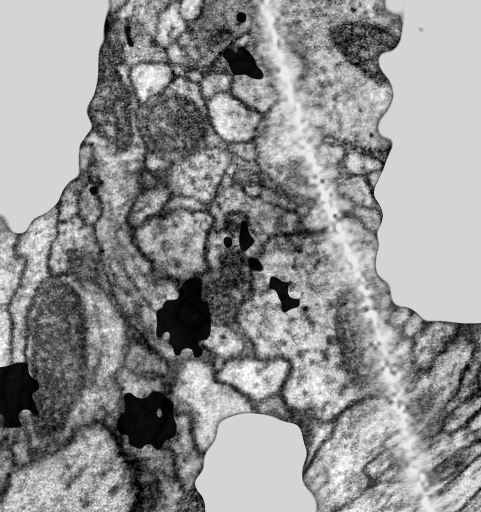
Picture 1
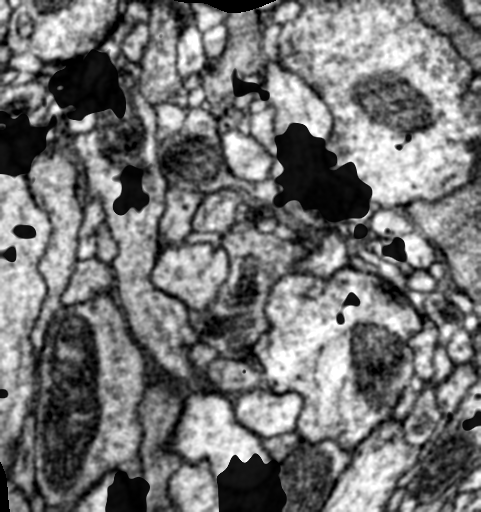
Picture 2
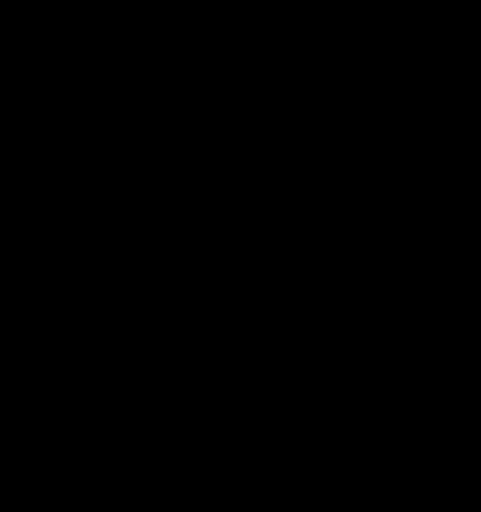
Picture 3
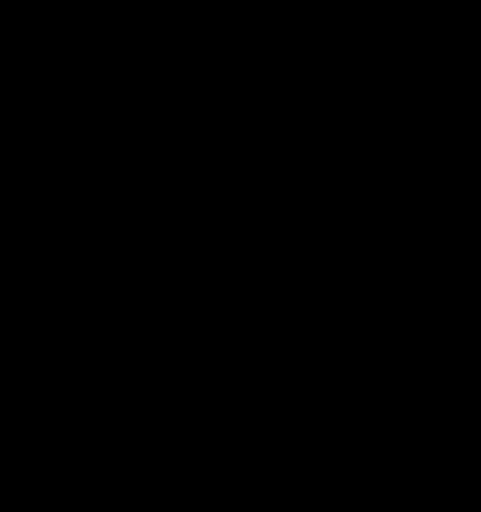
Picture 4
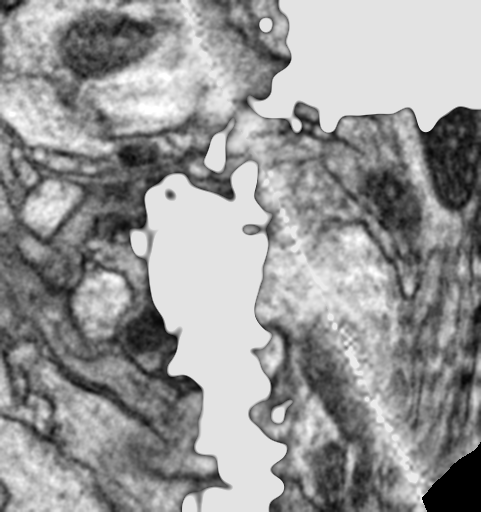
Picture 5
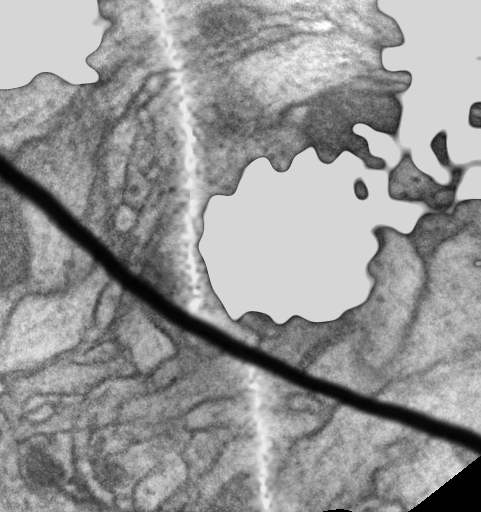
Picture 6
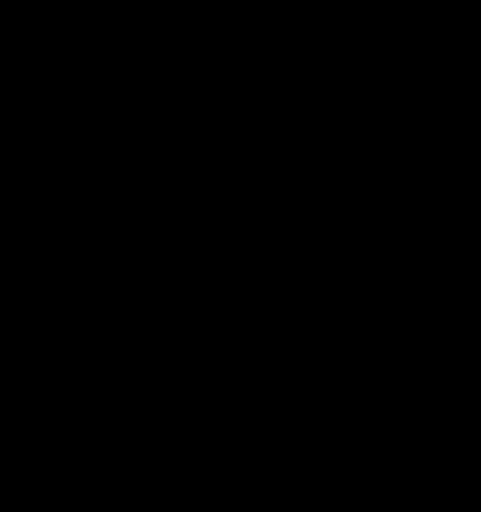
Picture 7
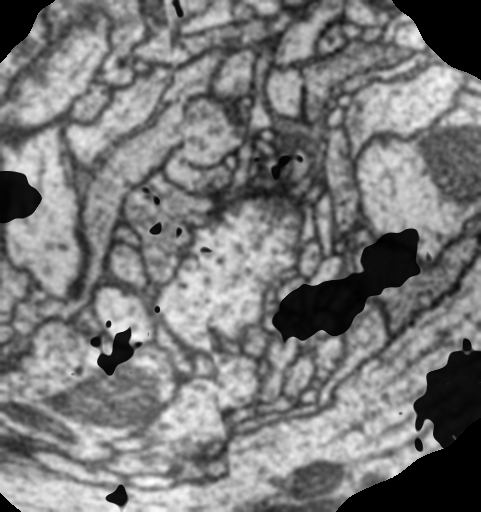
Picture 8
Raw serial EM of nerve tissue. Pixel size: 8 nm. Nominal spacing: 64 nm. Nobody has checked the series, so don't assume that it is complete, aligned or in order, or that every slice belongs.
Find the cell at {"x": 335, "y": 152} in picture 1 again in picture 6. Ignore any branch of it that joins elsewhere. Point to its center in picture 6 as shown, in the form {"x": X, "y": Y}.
{"x": 125, "y": 217}

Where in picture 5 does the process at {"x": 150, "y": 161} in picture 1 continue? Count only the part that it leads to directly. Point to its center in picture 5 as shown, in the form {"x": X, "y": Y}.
{"x": 36, "y": 250}

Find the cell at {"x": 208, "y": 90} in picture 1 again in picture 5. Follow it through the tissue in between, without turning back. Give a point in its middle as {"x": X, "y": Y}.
{"x": 25, "y": 171}

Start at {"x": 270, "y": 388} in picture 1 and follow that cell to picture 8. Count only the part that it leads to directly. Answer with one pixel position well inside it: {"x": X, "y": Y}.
{"x": 125, "y": 319}

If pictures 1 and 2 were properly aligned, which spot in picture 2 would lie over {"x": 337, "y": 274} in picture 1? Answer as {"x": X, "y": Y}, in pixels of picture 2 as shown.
{"x": 349, "y": 313}

